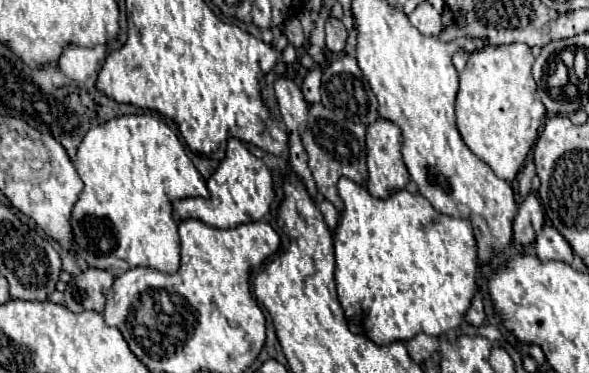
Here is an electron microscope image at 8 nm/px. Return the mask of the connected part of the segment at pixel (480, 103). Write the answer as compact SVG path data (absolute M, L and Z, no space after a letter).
M508 44L502 48L482 48L470 54L460 74L456 98L456 126L464 144L486 162L494 174L512 182L526 162L538 130L546 118L546 108L538 100L536 84L530 74L534 56L526 44Z

